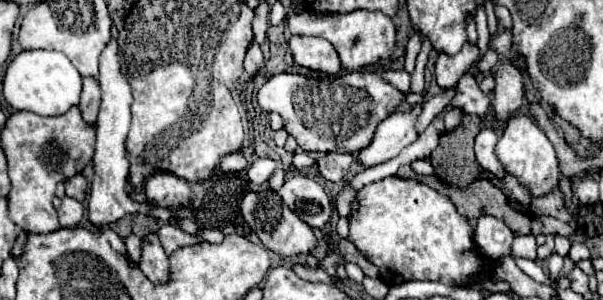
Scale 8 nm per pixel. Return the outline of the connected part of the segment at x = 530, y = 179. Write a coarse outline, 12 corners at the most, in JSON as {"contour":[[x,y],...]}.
{"contour":[[529,115],[495,145],[503,169],[543,197],[559,187],[555,149]]}

